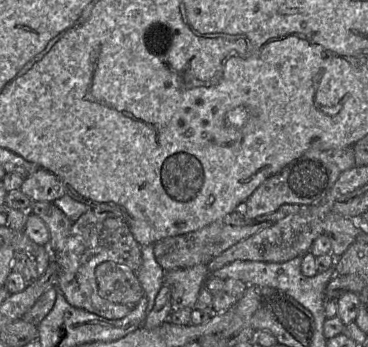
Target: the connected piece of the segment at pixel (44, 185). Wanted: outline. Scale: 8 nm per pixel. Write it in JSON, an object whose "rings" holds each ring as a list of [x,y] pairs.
{"rings":[[[41,168],[24,178],[20,190],[32,201],[54,202],[66,194],[61,180],[54,173]]]}

